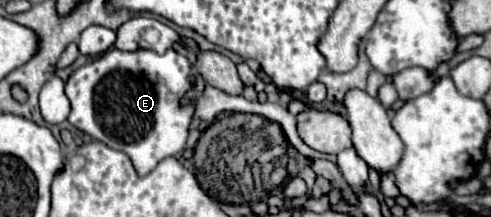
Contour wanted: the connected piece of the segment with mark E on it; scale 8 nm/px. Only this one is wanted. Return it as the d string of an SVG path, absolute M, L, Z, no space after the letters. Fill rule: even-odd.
M112 48L102 58L74 70L68 78L66 96L72 106L68 122L102 144L128 154L136 172L148 174L160 160L184 152L196 98L186 104L182 104L182 98L192 86L192 64L174 48L164 54L144 48L134 52Z

